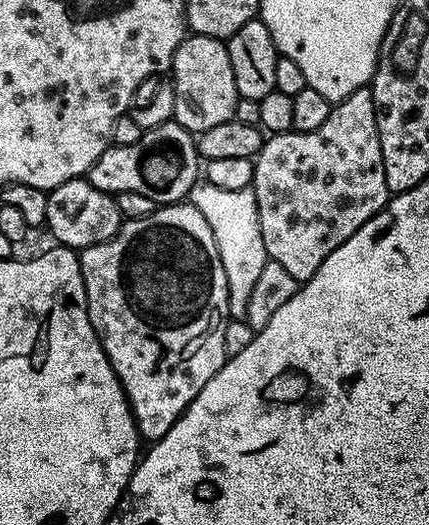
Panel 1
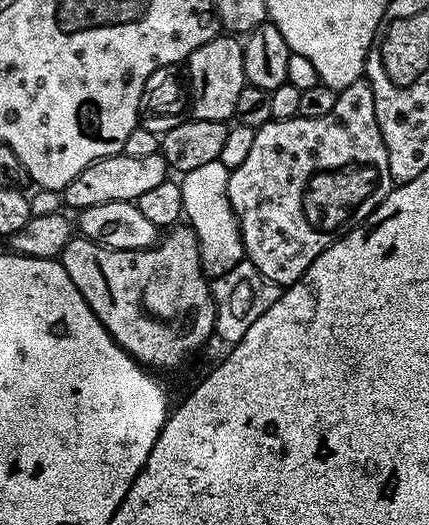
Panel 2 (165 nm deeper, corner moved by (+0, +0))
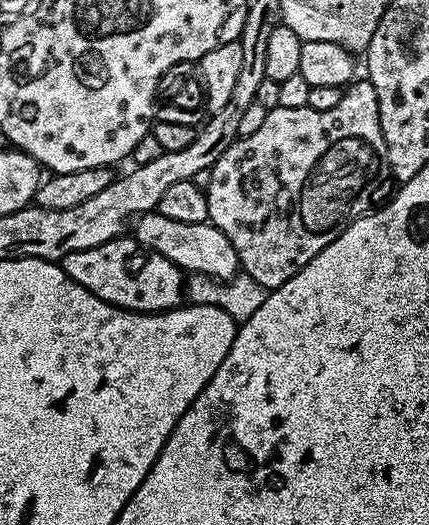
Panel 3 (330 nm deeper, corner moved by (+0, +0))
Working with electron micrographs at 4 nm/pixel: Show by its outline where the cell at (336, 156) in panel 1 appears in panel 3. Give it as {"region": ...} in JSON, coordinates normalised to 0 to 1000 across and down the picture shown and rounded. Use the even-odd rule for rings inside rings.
{"region":[[[853,149],[832,150],[809,162],[800,170],[800,179],[797,194],[788,194],[788,202],[776,202],[769,210],[732,210],[723,204],[695,210],[643,204],[625,210],[608,244],[592,248],[592,255],[550,265],[527,286],[527,293],[517,293],[517,301],[508,301],[508,309],[499,309],[499,316],[485,328],[480,352],[485,417],[501,434],[517,438],[517,446],[527,446],[527,453],[536,453],[536,469],[545,469],[545,476],[555,484],[566,524],[592,530],[592,537],[608,541],[618,552],[657,545],[669,533],[685,530],[685,522],[695,522],[695,514],[704,514],[704,507],[713,507],[713,499],[723,499],[723,491],[732,491],[751,476],[760,476],[760,469],[769,469],[769,461],[779,461],[779,453],[788,453],[788,446],[797,446],[797,438],[814,434],[837,411],[851,410],[869,394],[867,379],[874,377],[895,335],[900,343],[904,303],[881,217],[881,179],[872,179],[872,164]]]}

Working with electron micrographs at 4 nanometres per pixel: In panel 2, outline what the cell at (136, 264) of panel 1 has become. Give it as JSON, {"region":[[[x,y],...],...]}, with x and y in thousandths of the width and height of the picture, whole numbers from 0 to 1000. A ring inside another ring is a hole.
{"region":[[[436,430],[403,432],[385,450],[354,470],[322,476],[247,472],[214,457],[170,453],[135,490],[228,613],[345,705],[434,691],[503,621],[503,585],[487,528],[466,505],[457,450]]]}

